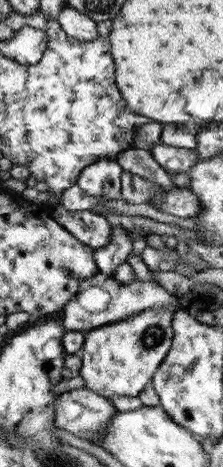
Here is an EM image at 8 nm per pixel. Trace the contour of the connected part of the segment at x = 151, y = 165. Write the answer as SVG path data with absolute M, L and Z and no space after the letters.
M132 146L129 150L119 153L116 161L124 171L132 172L145 180L161 185L164 192L177 187L171 180L170 174L155 161L151 151Z

